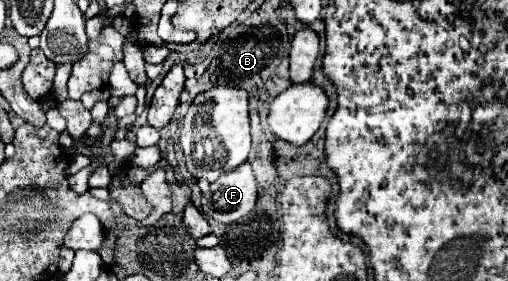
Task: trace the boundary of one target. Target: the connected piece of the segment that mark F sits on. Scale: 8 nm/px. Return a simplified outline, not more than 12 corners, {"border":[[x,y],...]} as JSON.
{"border":[[248,162],[220,174],[202,196],[202,212],[232,224],[256,204]]}

